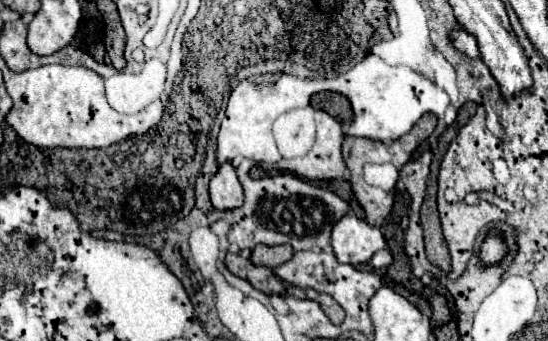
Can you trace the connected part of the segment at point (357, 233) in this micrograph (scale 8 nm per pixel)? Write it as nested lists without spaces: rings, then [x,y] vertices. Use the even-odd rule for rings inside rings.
[[[353,214],[343,216],[331,234],[331,244],[335,256],[343,264],[361,264],[369,262],[371,256],[387,246],[385,236],[379,228],[359,220]]]

